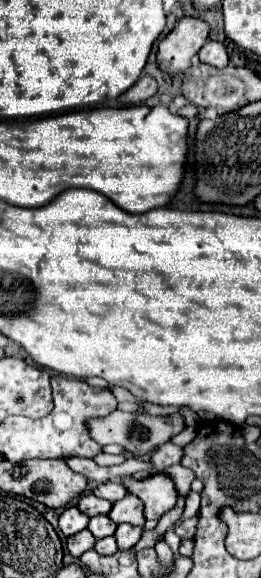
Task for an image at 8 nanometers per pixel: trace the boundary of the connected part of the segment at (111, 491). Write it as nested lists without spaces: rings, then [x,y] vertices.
[[[103,482],[103,484],[99,484],[99,486],[93,490],[93,494],[99,496],[99,498],[105,498],[105,500],[109,500],[109,502],[117,502],[117,500],[125,498],[127,490],[123,488],[121,482]]]

